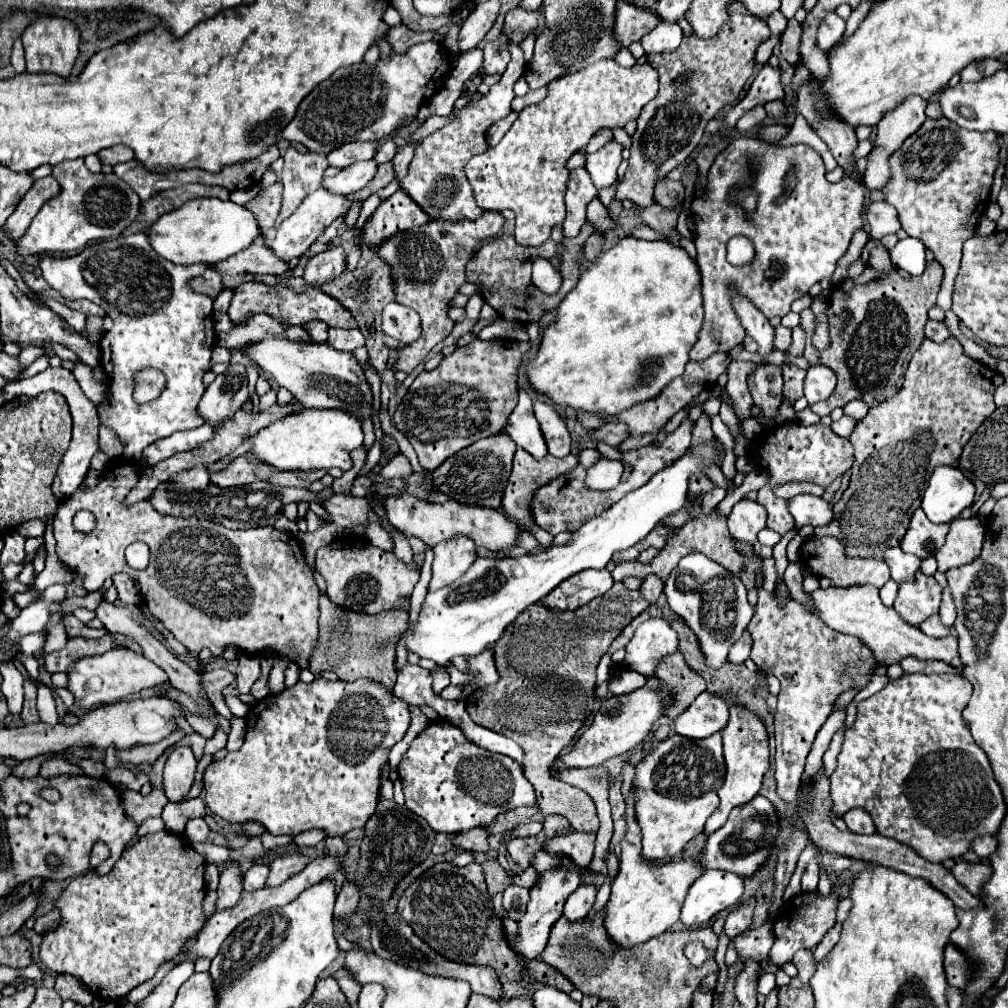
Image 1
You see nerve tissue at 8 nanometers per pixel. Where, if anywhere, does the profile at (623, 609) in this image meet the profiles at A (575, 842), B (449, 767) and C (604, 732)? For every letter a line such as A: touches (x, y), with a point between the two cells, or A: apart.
A: touches (584, 831)
B: touches (529, 782)
C: touches (557, 756)

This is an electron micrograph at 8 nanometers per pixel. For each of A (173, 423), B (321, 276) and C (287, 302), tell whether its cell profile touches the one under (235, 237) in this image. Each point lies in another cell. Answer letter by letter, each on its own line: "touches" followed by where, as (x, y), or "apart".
A: touches (170, 260)
B: apart
C: apart

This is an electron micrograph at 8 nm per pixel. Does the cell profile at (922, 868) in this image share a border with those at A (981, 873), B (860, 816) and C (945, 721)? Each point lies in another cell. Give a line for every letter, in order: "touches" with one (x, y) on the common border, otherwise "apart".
A: touches (961, 884)
B: touches (861, 834)
C: touches (908, 846)

